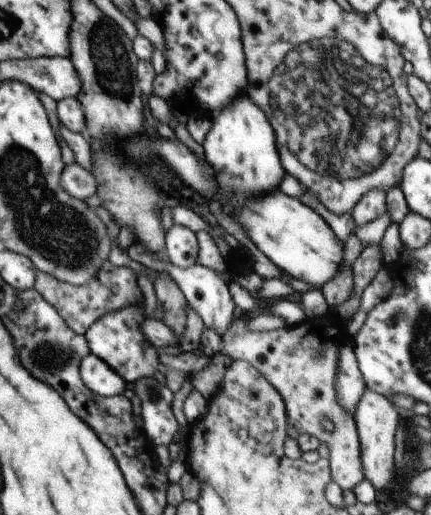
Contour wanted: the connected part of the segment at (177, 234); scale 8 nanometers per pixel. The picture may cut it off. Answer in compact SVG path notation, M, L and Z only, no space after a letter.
M173 225L167 231L168 260L181 269L189 269L197 263L197 233L183 225Z

